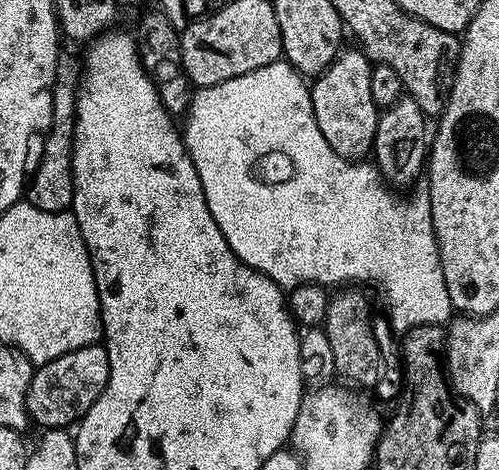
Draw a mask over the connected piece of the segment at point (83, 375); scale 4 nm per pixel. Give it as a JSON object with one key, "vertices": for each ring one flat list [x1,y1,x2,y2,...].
{"vertices":[[101,343,89,344,52,362,37,365,26,395,26,409,31,421,35,425,39,424,42,430,66,430,77,425,82,415,92,406,92,402,100,398,104,386,108,386,109,377,108,354]]}

